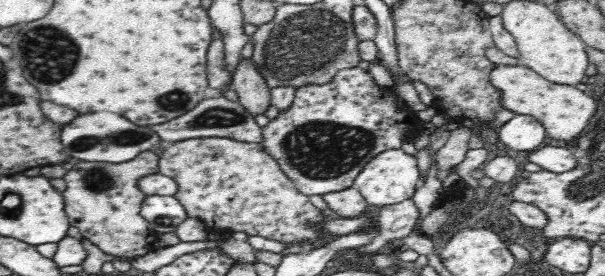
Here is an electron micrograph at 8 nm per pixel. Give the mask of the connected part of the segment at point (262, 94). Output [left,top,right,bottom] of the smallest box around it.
[230,57,271,117]

